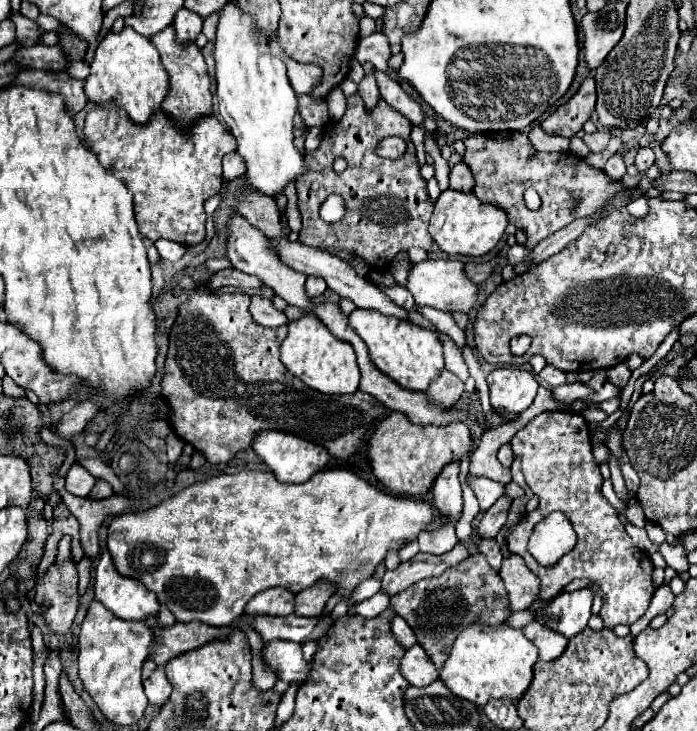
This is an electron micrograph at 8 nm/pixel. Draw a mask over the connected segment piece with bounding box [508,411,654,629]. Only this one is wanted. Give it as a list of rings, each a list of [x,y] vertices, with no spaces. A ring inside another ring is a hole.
[[[550,411],[532,419],[524,429],[520,429],[512,443],[514,457],[522,461],[522,473],[532,493],[540,497],[538,509],[522,515],[520,523],[508,535],[508,549],[524,559],[526,567],[540,577],[540,593],[536,601],[550,601],[574,579],[594,579],[596,585],[606,593],[600,617],[604,619],[606,629],[616,625],[632,625],[640,619],[652,599],[652,561],[640,551],[628,533],[624,531],[622,521],[618,519],[616,509],[602,495],[602,475],[592,457],[590,427],[580,413],[574,411]],[[552,511],[562,511],[578,535],[578,545],[566,553],[550,569],[542,569],[534,557],[530,557],[526,545],[528,537],[536,525]]]

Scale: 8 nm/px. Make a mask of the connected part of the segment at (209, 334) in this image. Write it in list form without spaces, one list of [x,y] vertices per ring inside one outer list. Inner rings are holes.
[[[204,283],[188,295],[178,307],[178,317],[170,331],[170,349],[166,357],[166,375],[162,381],[164,399],[170,405],[170,425],[176,435],[186,439],[210,463],[228,463],[234,453],[252,445],[252,437],[260,429],[294,433],[328,449],[332,457],[352,455],[372,431],[372,427],[388,413],[376,399],[362,393],[354,395],[324,395],[306,387],[280,361],[280,345],[286,339],[288,327],[260,327],[248,311],[250,295],[246,293],[214,293]]]

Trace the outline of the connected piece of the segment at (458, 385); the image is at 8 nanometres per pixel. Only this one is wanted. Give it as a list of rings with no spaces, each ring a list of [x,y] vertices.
[[[442,371],[438,381],[434,381],[434,385],[428,389],[428,401],[434,403],[438,409],[446,411],[456,407],[460,395],[464,393],[464,383],[450,371]]]

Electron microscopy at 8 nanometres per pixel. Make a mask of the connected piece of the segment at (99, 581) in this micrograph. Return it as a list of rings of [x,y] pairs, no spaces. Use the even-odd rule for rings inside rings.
[[[108,551],[102,553],[95,569],[94,593],[96,601],[108,607],[120,619],[144,621],[158,613],[158,599],[140,581],[132,577],[122,577]]]

